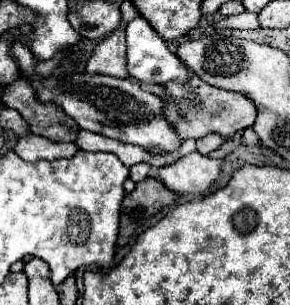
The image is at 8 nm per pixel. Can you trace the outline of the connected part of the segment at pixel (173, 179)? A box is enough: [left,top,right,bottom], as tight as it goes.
[158,152,224,194]

